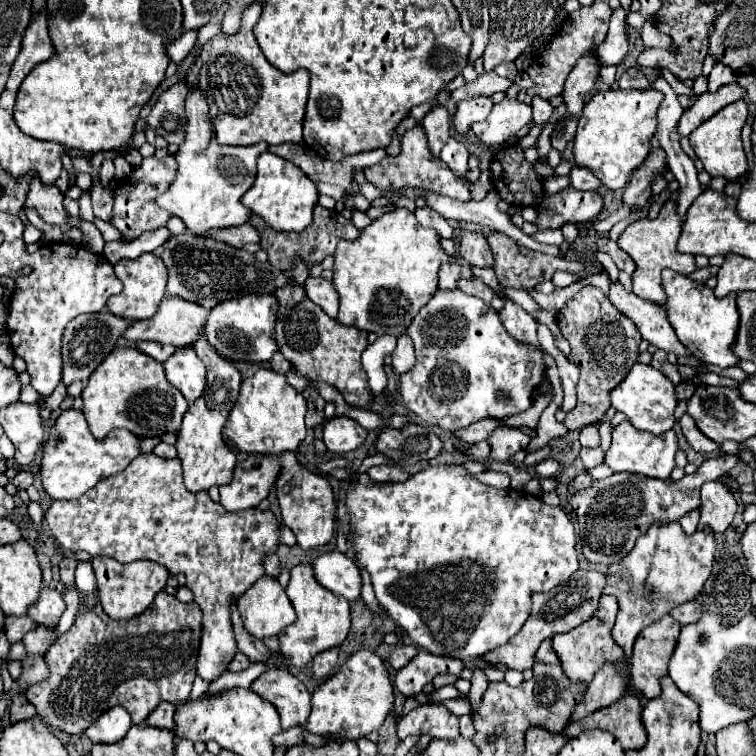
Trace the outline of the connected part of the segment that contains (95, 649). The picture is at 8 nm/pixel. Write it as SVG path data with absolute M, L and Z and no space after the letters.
M159 592L151 604L151 608L147 608L147 612L141 612L139 616L135 616L133 620L111 620L101 604L99 604L99 598L97 598L97 604L91 608L91 610L85 610L81 608L77 612L77 620L75 624L71 626L69 632L65 632L63 636L59 636L59 640L49 648L49 652L45 654L45 664L49 668L49 676L47 680L31 686L27 692L25 692L25 698L35 706L37 714L41 716L41 720L49 726L49 728L55 728L55 730L63 730L67 734L81 734L85 732L103 712L107 712L109 708L113 706L123 706L129 714L131 714L131 720L133 724L143 724L143 720L151 714L151 710L155 710L155 706L159 702L171 702L171 704L179 704L179 702L185 702L189 698L189 692L191 692L191 684L193 684L193 678L197 676L195 672L195 660L197 660L197 652L199 652L199 638L201 638L201 610L199 606L195 606L195 602L189 602L189 604L183 604L179 602L175 596L167 594L167 592Z

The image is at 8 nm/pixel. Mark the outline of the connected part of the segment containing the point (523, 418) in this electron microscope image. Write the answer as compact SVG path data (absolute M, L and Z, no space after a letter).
M551 387L549 392L541 393L540 397L533 402L527 411L503 418L502 420L500 419L500 421L506 426L513 428L522 426L536 428L542 412L548 406L548 402L553 398L553 395L553 389Z

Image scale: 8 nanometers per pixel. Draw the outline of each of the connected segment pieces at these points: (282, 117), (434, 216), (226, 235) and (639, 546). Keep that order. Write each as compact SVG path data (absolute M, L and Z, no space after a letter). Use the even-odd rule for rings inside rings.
M251 4L243 12L241 30L235 36L217 34L203 44L199 56L199 86L207 94L209 112L215 124L215 140L229 146L267 144L299 144L303 142L305 104L309 94L309 72L297 70L283 74L267 62L255 36L253 26L263 6Z
M429 207L417 208L415 217L423 227L435 228L443 238L451 238L453 230L447 226L447 220Z
M243 224L239 228L225 228L223 232L211 232L211 238L223 240L235 248L243 248L249 242L259 242L261 234L253 224Z
M671 522L653 524L647 534L639 536L635 548L619 560L619 564L609 566L607 588L603 592L613 594L619 600L619 616L613 628L613 638L625 650L625 660L631 658L633 642L647 624L657 622L675 606L699 596L705 580L711 576L713 562L715 538L711 530L697 530L687 536L679 522Z

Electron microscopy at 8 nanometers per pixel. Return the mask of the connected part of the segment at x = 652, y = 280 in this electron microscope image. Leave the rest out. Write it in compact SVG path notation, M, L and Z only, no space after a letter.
M669 200L659 216L655 220L651 218L643 218L643 220L637 220L633 222L631 226L627 226L617 244L635 260L637 264L637 270L633 274L633 292L643 298L643 300L649 300L649 302L657 302L657 304L665 304L665 292L661 288L661 270L663 268L671 268L679 274L691 274L697 266L695 266L695 256L691 254L681 254L677 252L677 240L679 240L679 234L681 234L681 216L677 214L677 202L675 200Z

